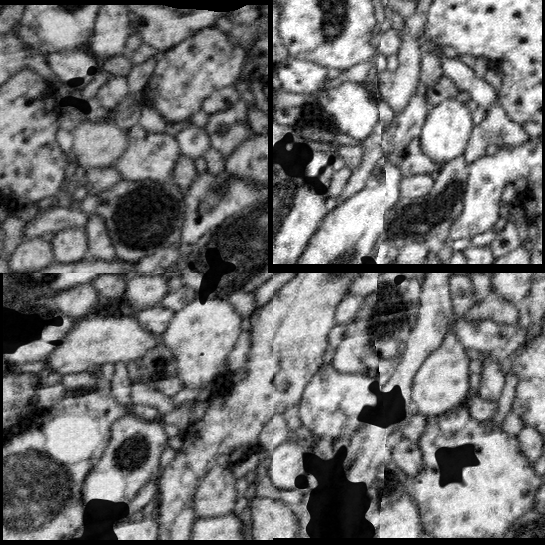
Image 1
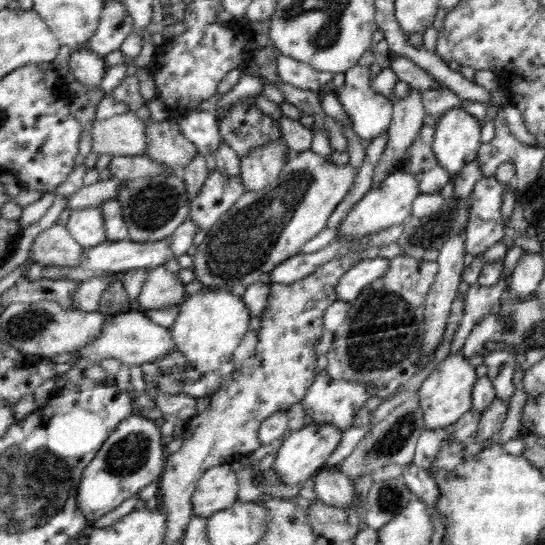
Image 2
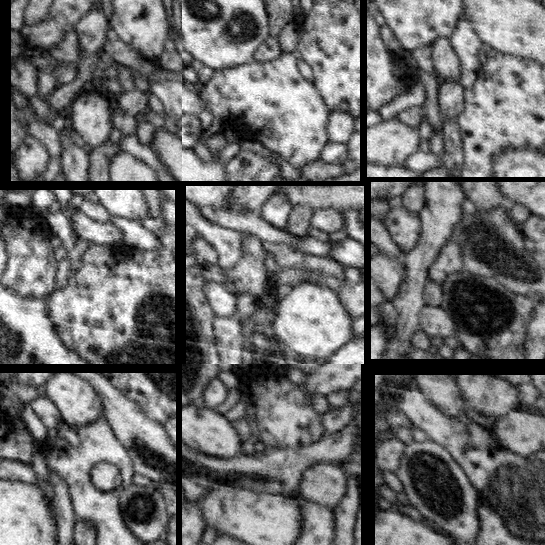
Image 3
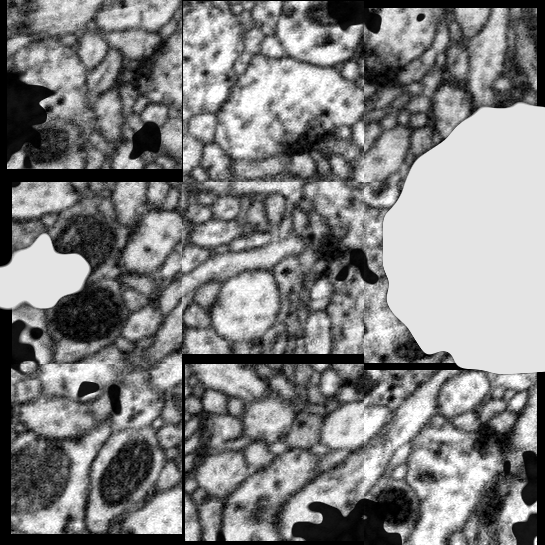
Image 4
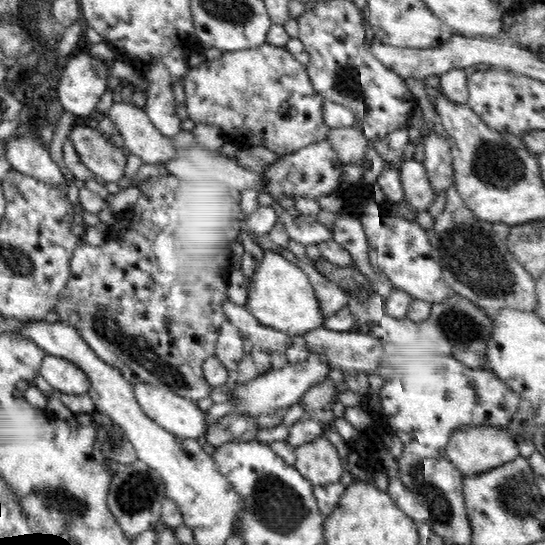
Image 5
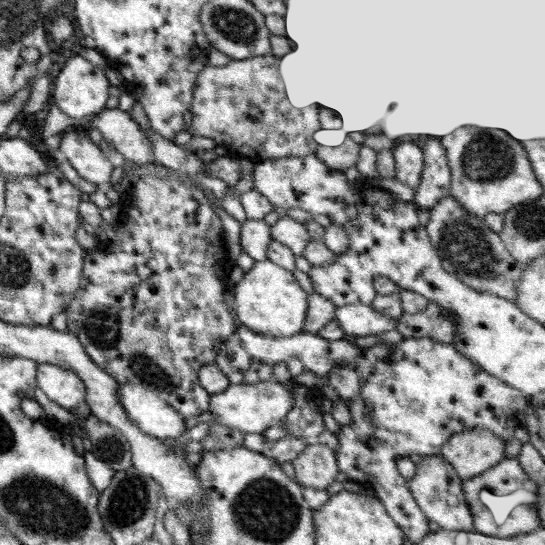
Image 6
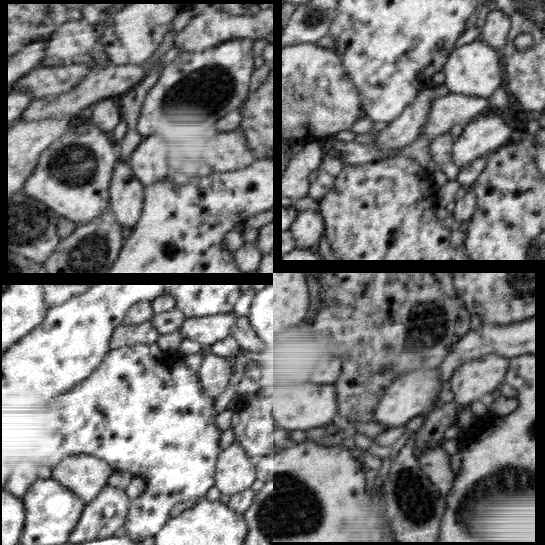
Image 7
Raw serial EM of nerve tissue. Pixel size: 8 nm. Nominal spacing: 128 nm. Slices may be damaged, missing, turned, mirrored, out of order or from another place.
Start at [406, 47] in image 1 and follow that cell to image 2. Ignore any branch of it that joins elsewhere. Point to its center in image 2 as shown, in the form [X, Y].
[408, 113]

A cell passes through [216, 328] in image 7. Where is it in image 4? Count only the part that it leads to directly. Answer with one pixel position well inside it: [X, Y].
[146, 322]

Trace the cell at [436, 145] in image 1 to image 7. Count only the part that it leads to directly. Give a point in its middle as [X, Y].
[475, 69]

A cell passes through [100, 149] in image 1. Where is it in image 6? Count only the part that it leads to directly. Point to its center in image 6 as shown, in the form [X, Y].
[337, 151]

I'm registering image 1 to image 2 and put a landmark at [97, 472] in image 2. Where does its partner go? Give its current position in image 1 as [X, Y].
[100, 475]

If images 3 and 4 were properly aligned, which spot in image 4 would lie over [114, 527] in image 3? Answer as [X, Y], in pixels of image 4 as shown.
[416, 524]

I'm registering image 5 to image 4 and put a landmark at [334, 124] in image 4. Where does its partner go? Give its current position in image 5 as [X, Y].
[211, 115]

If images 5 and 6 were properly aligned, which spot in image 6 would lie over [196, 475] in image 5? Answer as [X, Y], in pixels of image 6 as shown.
[196, 484]

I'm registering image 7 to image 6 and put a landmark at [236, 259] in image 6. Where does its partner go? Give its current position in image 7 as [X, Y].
[317, 246]

